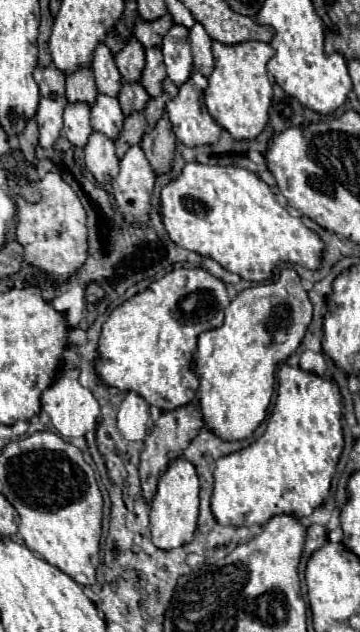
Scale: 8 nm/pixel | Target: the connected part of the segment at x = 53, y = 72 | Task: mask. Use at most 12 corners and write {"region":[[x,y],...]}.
{"region":[[53,64],[35,70],[41,96],[65,96],[65,74]]}

